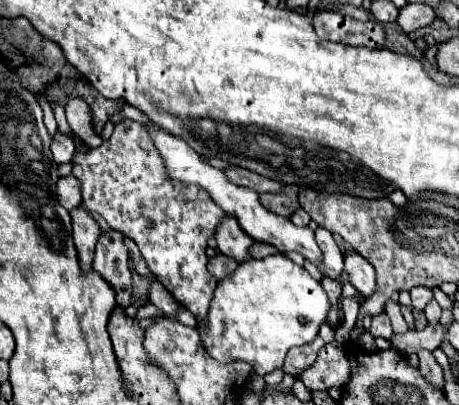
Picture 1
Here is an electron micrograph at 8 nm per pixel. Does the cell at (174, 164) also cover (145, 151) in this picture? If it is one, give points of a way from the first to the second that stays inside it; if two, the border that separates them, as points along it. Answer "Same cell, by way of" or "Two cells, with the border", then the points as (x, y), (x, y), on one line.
Two cells, with the border (145, 124), (149, 138), (151, 138), (163, 159), (165, 174), (168, 176), (168, 179), (182, 182), (183, 184), (195, 184), (201, 187), (226, 214)

